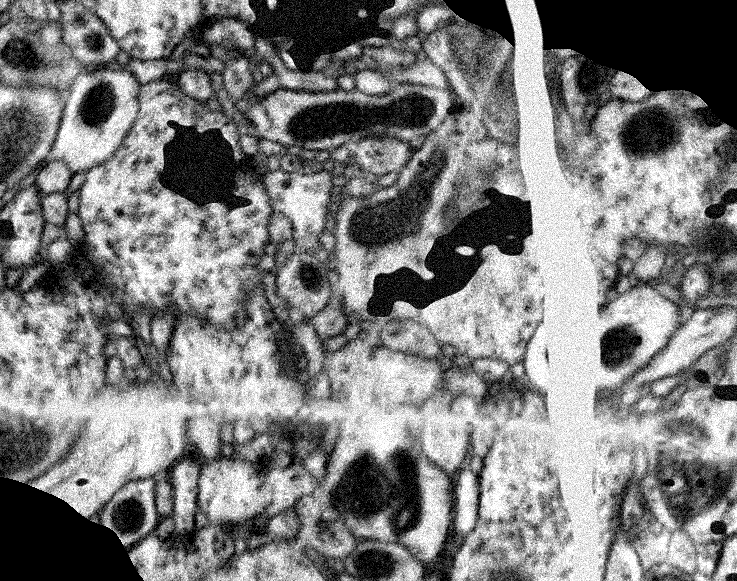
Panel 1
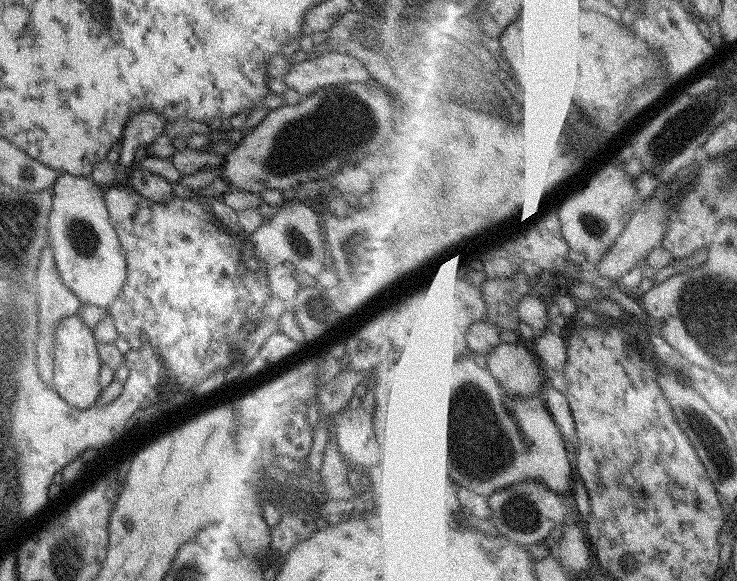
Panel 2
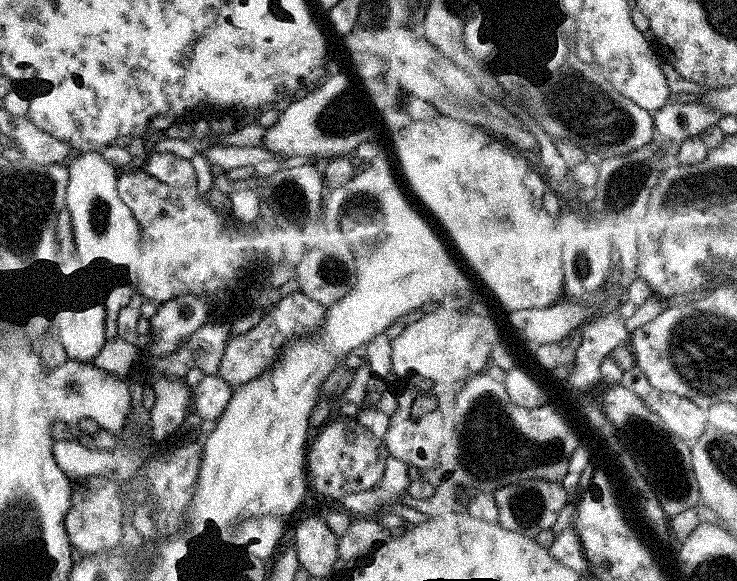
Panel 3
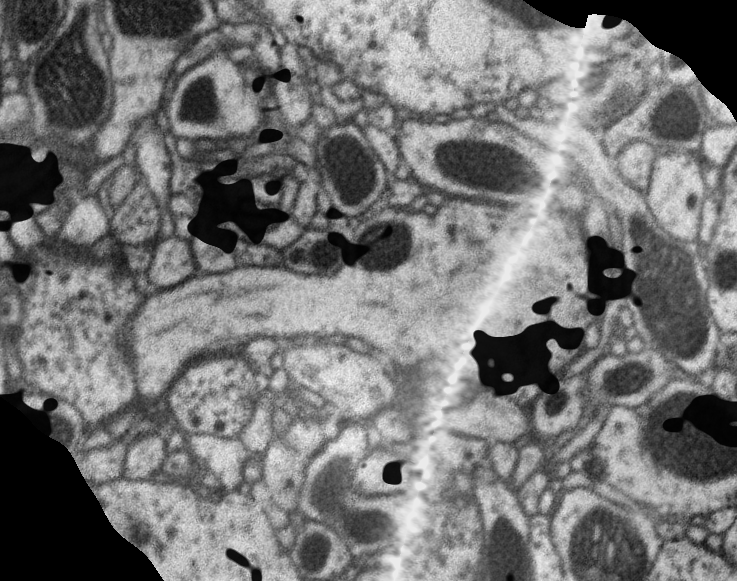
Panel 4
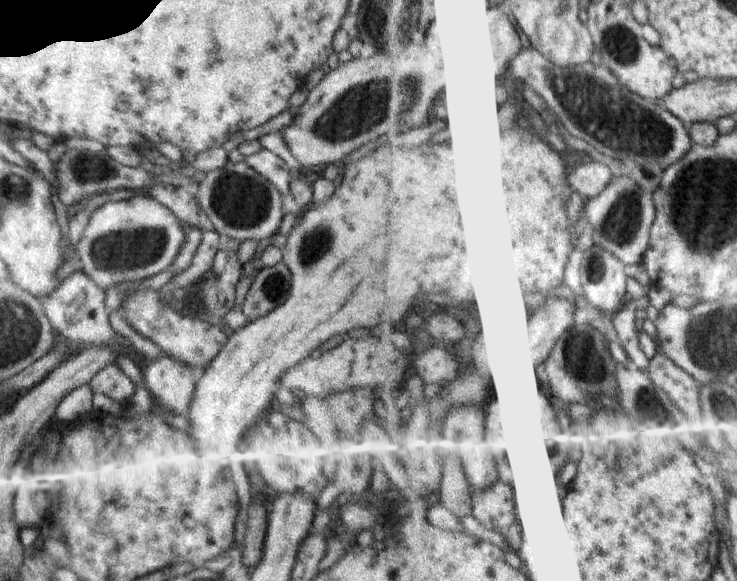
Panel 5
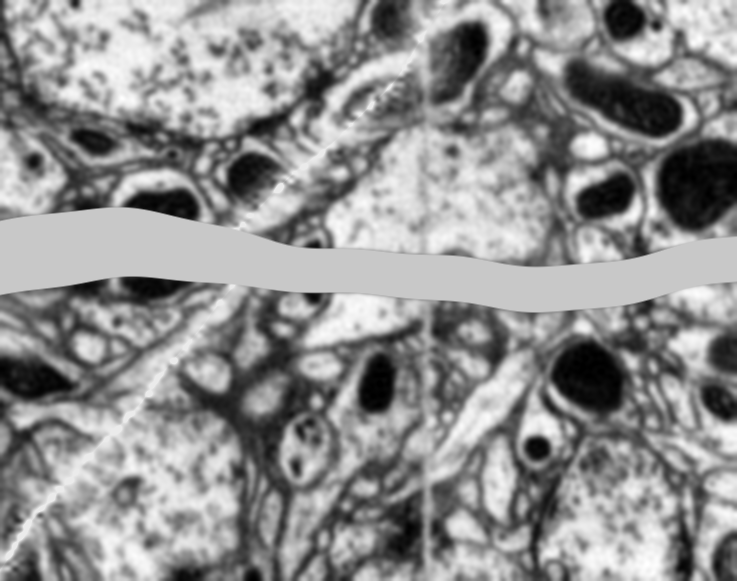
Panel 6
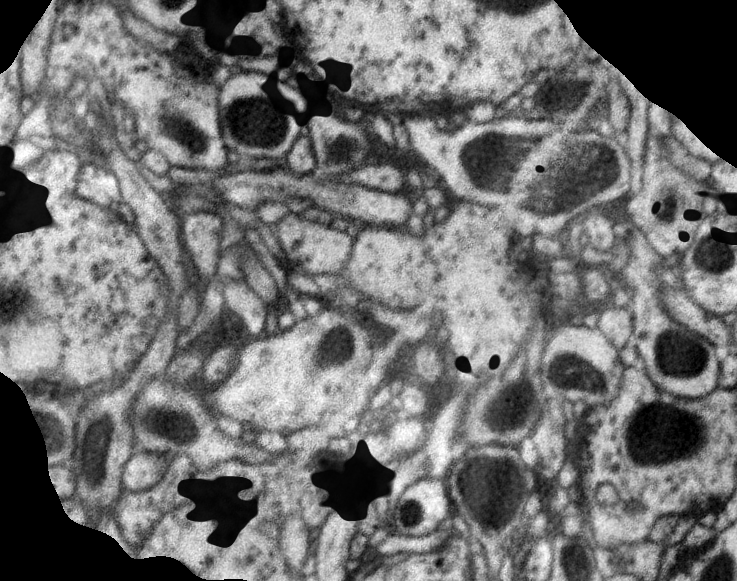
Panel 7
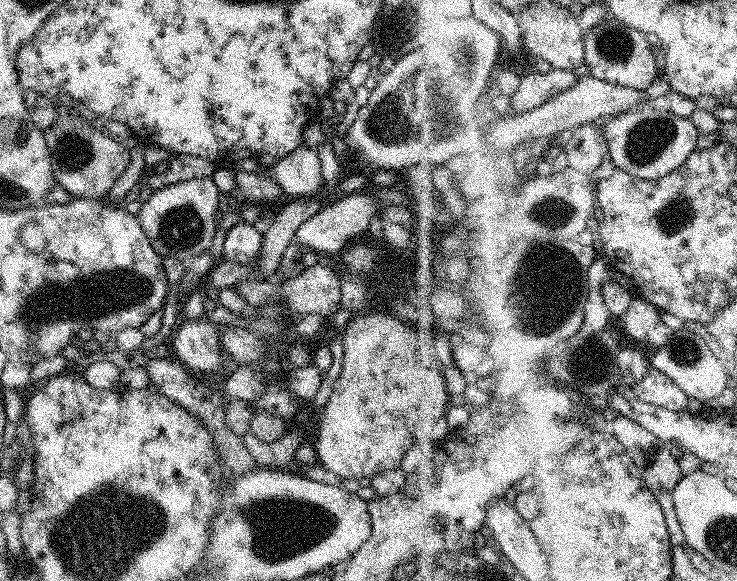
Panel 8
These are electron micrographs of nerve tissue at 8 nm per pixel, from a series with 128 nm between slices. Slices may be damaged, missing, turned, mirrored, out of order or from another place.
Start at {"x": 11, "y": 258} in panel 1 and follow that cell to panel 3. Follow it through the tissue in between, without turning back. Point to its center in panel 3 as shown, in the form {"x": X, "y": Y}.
{"x": 13, "y": 207}

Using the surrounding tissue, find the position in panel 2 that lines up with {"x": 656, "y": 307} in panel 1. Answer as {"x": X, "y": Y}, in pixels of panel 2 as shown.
{"x": 628, "y": 178}

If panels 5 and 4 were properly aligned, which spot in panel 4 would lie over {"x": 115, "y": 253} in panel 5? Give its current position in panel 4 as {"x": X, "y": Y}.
{"x": 212, "y": 116}

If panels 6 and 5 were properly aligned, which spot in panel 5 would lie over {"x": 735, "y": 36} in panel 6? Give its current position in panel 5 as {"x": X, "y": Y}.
{"x": 725, "y": 64}

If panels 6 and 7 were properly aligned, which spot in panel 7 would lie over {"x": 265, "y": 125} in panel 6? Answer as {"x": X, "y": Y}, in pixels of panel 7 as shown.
{"x": 390, "y": 107}

